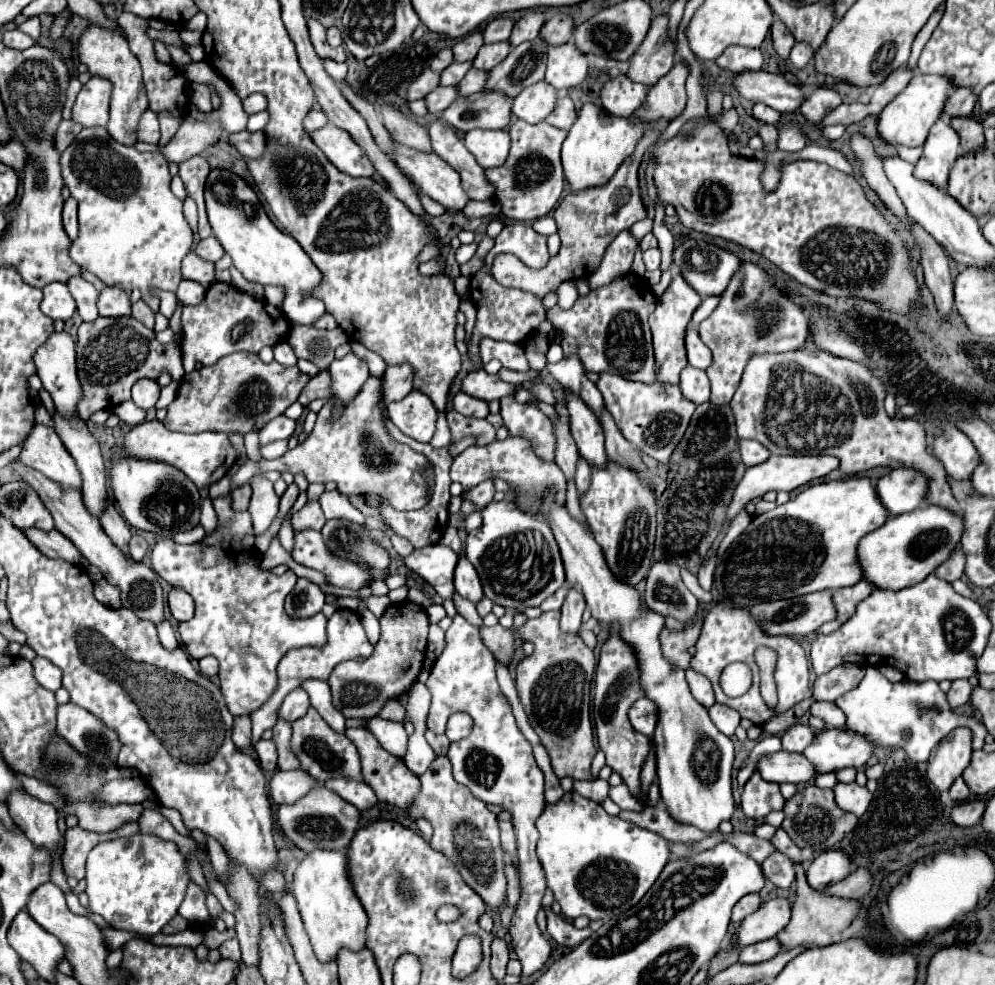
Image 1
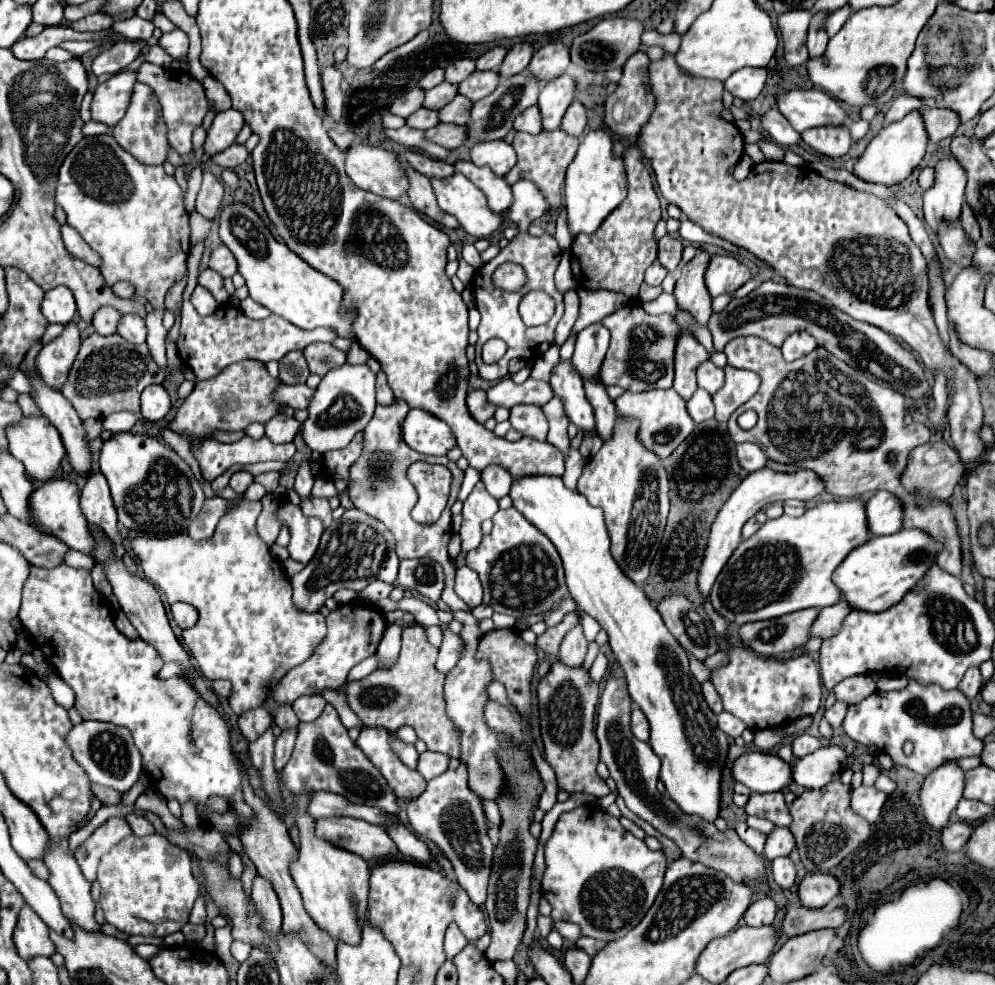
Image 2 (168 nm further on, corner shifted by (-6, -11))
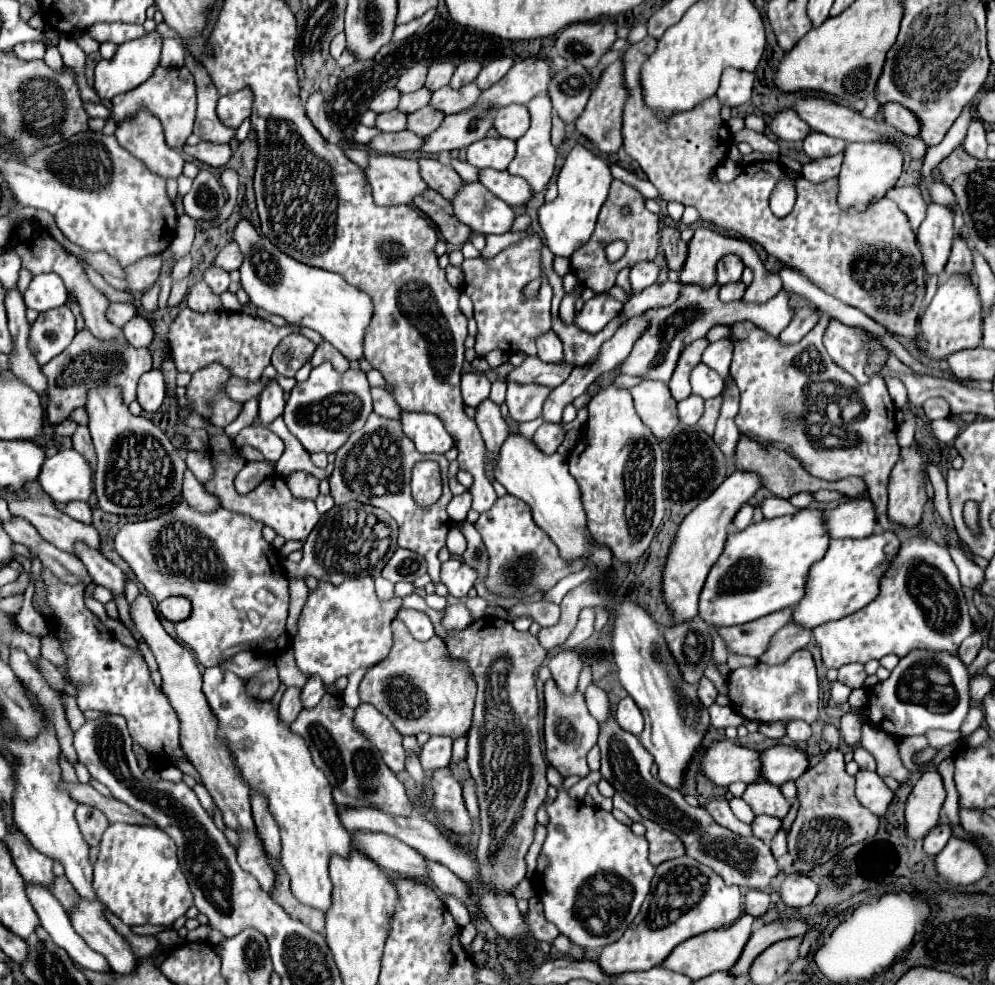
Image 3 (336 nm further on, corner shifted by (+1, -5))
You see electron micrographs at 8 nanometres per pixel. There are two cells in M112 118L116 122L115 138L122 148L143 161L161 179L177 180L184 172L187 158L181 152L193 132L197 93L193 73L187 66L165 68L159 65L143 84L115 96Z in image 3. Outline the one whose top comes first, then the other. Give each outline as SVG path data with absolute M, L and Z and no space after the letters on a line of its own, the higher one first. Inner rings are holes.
M159 65L143 84L115 96L110 101L113 102L112 118L116 124L135 118L139 111L149 111L150 115L161 122L165 143L173 149L181 150L182 146L186 146L185 141L193 132L197 108L196 84L193 73L185 65L179 68Z
M139 111L138 116L130 120L116 124L115 138L122 148L125 148L131 155L143 161L147 168L154 172L161 179L174 178L177 180L184 172L184 165L187 158L181 150L173 149L165 143L161 122L158 118L150 115L149 111Z

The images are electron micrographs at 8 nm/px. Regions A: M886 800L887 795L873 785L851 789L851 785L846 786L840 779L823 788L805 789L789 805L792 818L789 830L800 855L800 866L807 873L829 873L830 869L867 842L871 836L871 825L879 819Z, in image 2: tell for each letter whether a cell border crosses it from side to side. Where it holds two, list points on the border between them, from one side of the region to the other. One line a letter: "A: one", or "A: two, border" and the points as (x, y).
A: two, border (851, 789), (849, 791), (849, 807), (871, 824)

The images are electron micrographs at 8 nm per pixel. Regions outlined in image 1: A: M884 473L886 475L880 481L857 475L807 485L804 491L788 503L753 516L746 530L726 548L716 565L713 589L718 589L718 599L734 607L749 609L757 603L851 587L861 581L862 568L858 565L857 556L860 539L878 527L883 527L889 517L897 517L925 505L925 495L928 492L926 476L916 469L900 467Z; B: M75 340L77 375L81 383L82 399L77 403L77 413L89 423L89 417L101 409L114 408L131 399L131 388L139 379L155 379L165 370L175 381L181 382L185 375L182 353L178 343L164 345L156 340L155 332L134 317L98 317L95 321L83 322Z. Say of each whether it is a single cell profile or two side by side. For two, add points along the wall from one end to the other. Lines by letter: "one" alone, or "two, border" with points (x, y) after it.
A: two, border (874, 481), (874, 490), (877, 498), (889, 516)
B: one

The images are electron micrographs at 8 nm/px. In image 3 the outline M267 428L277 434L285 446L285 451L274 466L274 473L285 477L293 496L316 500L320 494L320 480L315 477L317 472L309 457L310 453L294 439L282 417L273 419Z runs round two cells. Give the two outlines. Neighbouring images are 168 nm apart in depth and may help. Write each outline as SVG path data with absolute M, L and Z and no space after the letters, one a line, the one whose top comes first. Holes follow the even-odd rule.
M278 417L269 422L267 426L273 434L277 434L284 442L285 451L274 466L276 475L287 477L289 474L297 471L309 472L313 476L317 476L315 466L311 462L310 453L302 448L301 443L294 439L293 434L286 428L282 417Z
M297 471L285 477L293 496L301 499L316 500L320 494L320 480L309 472Z

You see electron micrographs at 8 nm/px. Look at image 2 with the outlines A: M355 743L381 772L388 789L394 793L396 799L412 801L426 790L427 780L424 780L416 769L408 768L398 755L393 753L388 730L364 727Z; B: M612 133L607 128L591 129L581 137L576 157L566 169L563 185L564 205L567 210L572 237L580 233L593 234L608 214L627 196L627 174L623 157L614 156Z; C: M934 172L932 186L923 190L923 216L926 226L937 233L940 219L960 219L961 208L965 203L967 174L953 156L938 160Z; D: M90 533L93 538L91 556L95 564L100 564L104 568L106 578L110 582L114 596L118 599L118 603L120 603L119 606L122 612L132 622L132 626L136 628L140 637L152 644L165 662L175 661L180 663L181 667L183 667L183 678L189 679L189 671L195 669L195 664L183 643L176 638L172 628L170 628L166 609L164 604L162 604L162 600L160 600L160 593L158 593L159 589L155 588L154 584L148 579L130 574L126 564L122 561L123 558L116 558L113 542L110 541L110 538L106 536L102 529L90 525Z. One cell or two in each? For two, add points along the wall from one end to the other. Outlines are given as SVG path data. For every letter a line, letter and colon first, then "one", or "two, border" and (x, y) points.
A: one
B: one
C: one
D: one

